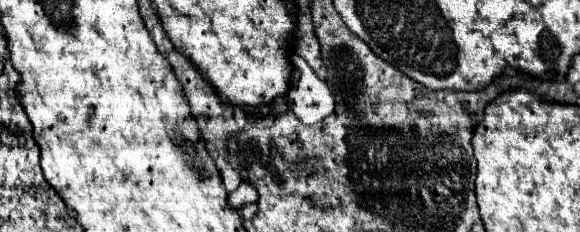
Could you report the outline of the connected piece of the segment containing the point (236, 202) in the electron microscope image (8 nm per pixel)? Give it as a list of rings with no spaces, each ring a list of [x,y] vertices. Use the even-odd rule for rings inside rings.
[[[241,182],[239,188],[229,194],[229,204],[235,206],[235,208],[239,208],[239,206],[243,206],[243,204],[257,202],[257,198],[259,198],[259,194],[257,194],[255,186],[251,186],[249,182]]]

